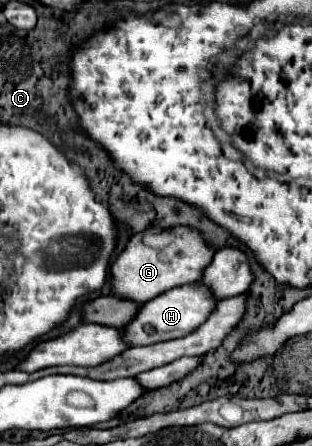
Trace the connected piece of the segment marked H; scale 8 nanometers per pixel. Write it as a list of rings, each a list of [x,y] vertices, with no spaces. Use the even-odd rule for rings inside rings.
[[[202,283],[174,287],[158,297],[154,297],[146,305],[142,303],[142,309],[138,309],[138,315],[134,317],[134,321],[130,321],[130,325],[124,327],[126,341],[136,347],[136,345],[152,345],[158,341],[184,337],[184,335],[192,333],[192,329],[198,329],[198,325],[202,325],[206,321],[206,317],[210,317],[210,311],[214,311],[214,303],[218,303],[218,299]]]

